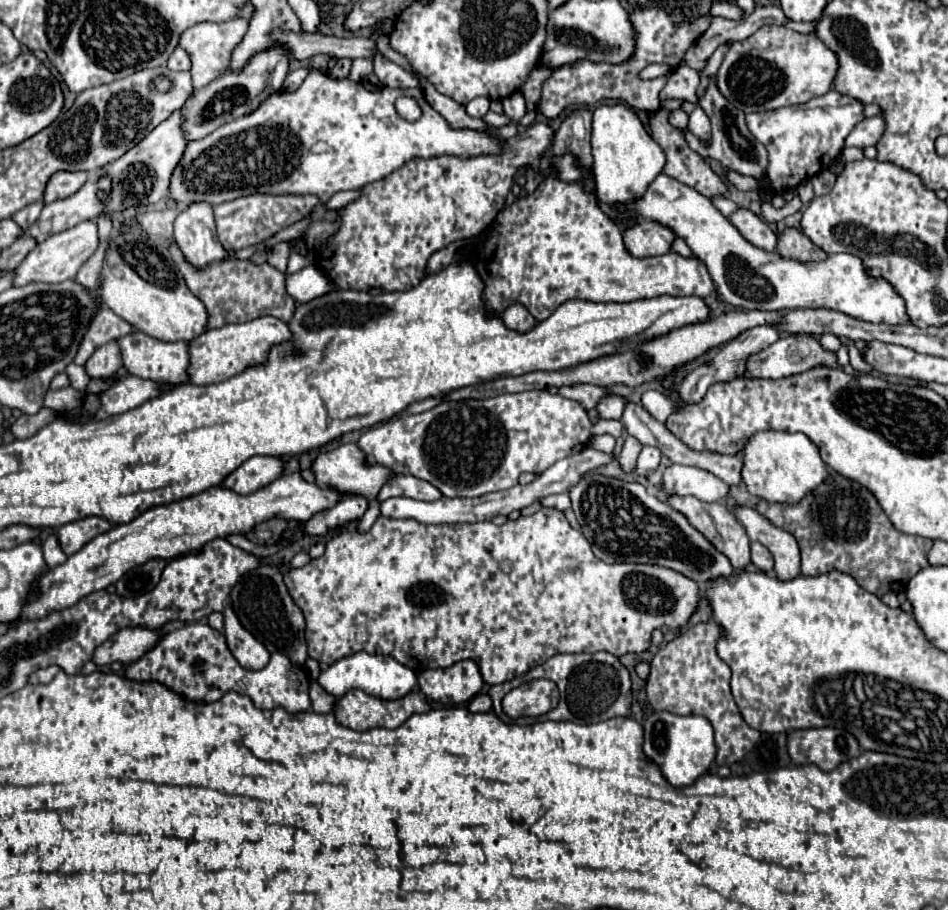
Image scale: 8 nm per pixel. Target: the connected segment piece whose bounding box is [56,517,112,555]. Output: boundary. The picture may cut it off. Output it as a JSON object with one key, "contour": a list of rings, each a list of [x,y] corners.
{"contour":[[[84,517],[72,523],[66,523],[58,529],[56,537],[66,555],[74,555],[80,551],[88,541],[92,541],[96,535],[106,533],[112,525],[102,517]]]}

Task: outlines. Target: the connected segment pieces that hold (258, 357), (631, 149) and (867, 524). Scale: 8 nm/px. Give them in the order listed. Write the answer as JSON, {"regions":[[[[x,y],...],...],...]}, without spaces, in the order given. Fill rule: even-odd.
{"regions":[[[[258,317],[254,321],[224,325],[220,329],[210,329],[188,343],[188,347],[190,347],[190,367],[188,367],[190,383],[210,385],[210,383],[226,381],[234,375],[242,373],[248,367],[266,363],[268,351],[274,345],[280,345],[286,341],[292,341],[292,331],[284,321],[280,321],[276,317]]],[[[624,103],[600,105],[594,109],[590,143],[592,143],[592,157],[594,157],[592,169],[594,169],[598,199],[610,207],[620,205],[618,207],[618,211],[622,211],[620,221],[634,217],[622,205],[630,199],[638,199],[644,195],[648,183],[654,181],[654,177],[662,171],[666,163],[664,151],[648,135],[640,117]]],[[[830,471],[828,479],[808,495],[806,505],[768,503],[760,499],[754,507],[772,525],[790,531],[802,551],[802,575],[816,577],[838,569],[852,575],[862,589],[882,597],[888,591],[904,589],[910,577],[928,567],[928,551],[932,539],[900,533],[892,527],[874,495],[860,483],[850,481],[836,471]],[[804,515],[804,523],[798,517]]]]}

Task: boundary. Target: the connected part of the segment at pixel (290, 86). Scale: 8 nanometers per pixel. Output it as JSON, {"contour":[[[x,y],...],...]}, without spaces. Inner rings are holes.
{"contour":[[[300,67],[300,69],[296,69],[296,71],[290,71],[290,73],[286,75],[284,89],[286,89],[286,91],[296,91],[296,89],[300,87],[300,83],[306,79],[308,73],[310,73],[310,69],[306,69],[306,67]]]}

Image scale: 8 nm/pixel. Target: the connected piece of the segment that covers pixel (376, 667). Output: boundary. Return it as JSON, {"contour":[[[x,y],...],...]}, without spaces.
{"contour":[[[360,651],[354,655],[342,657],[334,665],[330,665],[326,671],[322,671],[318,677],[318,683],[334,697],[344,695],[348,689],[362,689],[378,699],[390,701],[390,699],[400,699],[406,693],[410,693],[416,687],[416,675],[412,669],[398,663],[390,655],[370,655],[370,653]]]}

